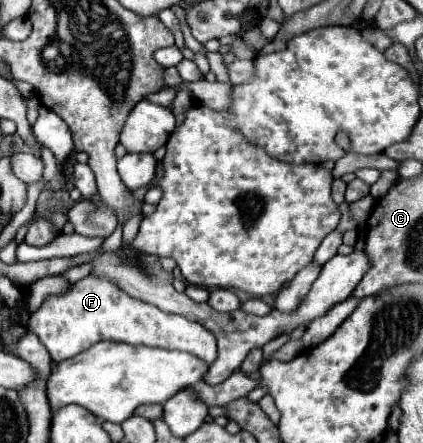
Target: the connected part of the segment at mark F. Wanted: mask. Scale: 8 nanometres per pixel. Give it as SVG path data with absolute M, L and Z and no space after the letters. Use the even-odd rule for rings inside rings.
M92 275L72 283L62 295L50 295L40 309L30 315L28 329L46 345L50 357L58 363L90 349L98 341L178 349L204 359L208 365L216 359L216 337L206 327L182 315L164 313L150 303L126 295L114 283Z

